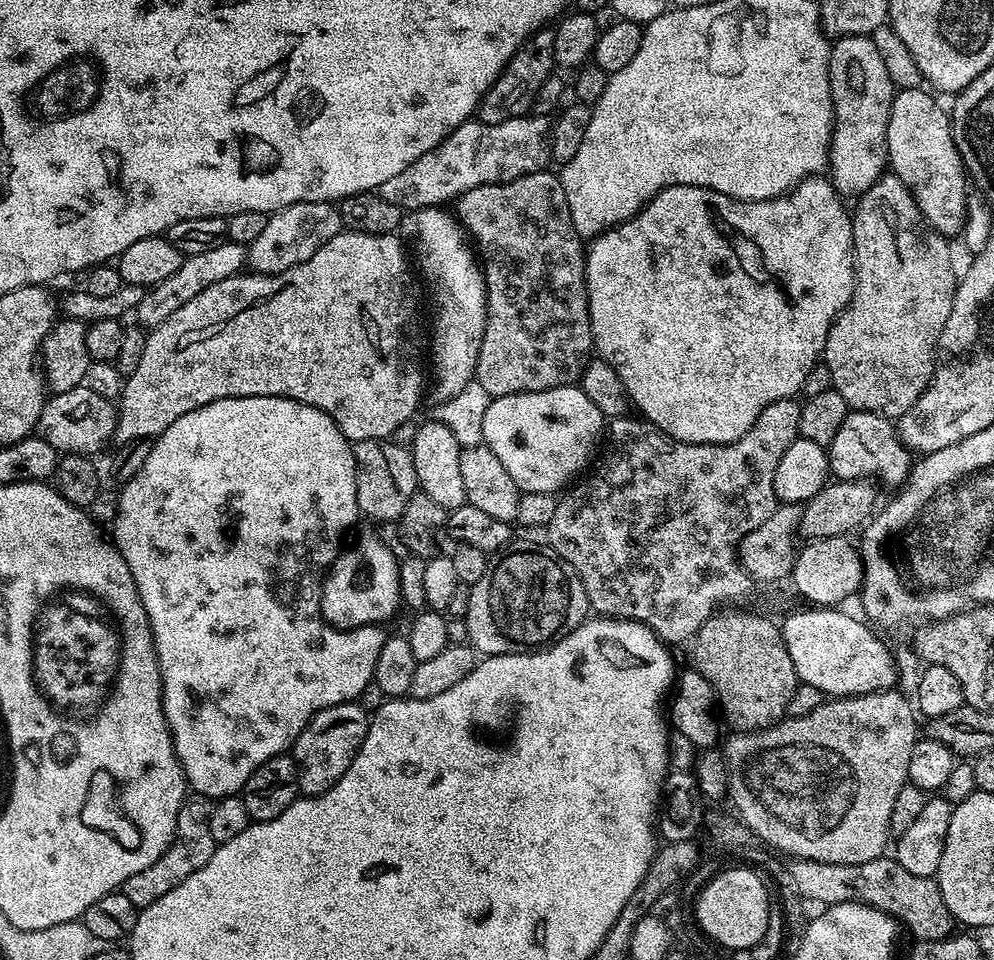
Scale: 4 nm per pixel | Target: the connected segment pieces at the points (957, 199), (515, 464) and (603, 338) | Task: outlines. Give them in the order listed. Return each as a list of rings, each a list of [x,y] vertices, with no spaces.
[[[904,88],[895,93],[886,126],[888,168],[908,187],[926,222],[945,238],[959,237],[964,230],[966,205],[970,199],[964,159],[952,137],[952,122],[931,91]]]
[[[580,386],[551,388],[541,392],[519,392],[509,396],[497,396],[490,402],[486,418],[482,418],[483,447],[489,448],[494,458],[498,458],[502,466],[506,466],[506,474],[514,478],[521,492],[556,494],[567,489],[581,475],[579,472],[587,466],[588,459],[592,456],[592,447],[602,440],[605,428],[606,418]]]
[[[823,175],[810,176],[796,185],[791,192],[782,196],[775,196],[772,200],[731,200],[726,194],[718,194],[709,188],[670,186],[662,189],[638,214],[634,214],[629,220],[616,224],[613,228],[607,228],[603,234],[595,237],[587,245],[584,257],[584,277],[588,287],[588,313],[590,314],[590,326],[592,327],[592,343],[598,356],[616,371],[618,378],[622,378],[622,386],[626,390],[631,407],[635,411],[637,408],[640,411],[637,413],[643,419],[675,440],[690,442],[691,444],[729,444],[738,438],[742,438],[742,434],[746,434],[746,430],[750,430],[750,426],[754,426],[758,414],[762,414],[762,410],[766,410],[766,406],[770,406],[779,400],[791,400],[801,391],[803,384],[806,382],[806,374],[810,373],[811,368],[824,355],[826,338],[828,337],[828,331],[832,329],[832,323],[835,322],[837,316],[840,315],[840,311],[847,306],[854,294],[854,282],[856,281],[854,230],[852,229],[852,218],[849,209],[844,209],[843,203],[845,204],[845,201],[833,186],[831,179],[825,178]]]

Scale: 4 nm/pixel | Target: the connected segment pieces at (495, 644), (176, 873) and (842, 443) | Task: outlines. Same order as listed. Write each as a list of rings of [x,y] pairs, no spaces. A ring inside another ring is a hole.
[[[513,539],[491,557],[486,574],[468,593],[468,644],[481,657],[505,656],[547,646],[589,619],[582,578],[558,553],[543,543]]]
[[[189,795],[178,814],[176,837],[172,845],[164,851],[162,858],[158,858],[158,862],[154,862],[146,870],[134,874],[134,878],[130,878],[124,883],[122,892],[126,898],[130,898],[130,902],[137,910],[158,902],[158,898],[162,898],[162,894],[170,894],[170,890],[174,890],[174,886],[186,882],[186,878],[190,878],[190,874],[202,870],[202,866],[206,866],[206,862],[210,862],[210,858],[216,853],[218,847],[215,838],[210,834],[212,805],[213,801],[207,796]]]
[[[849,411],[842,422],[834,442],[827,447],[828,467],[836,480],[867,480],[880,476],[881,485],[889,484],[892,490],[899,489],[908,479],[914,463],[896,430],[896,425],[879,412]]]

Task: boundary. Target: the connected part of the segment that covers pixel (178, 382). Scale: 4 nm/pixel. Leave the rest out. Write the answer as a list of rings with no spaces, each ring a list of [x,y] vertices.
[[[342,230],[334,238],[330,238],[330,242],[326,242],[326,246],[322,246],[310,258],[306,258],[306,262],[302,262],[298,266],[294,266],[290,270],[282,270],[276,274],[263,276],[261,272],[252,272],[245,274],[237,274],[226,278],[222,282],[214,282],[214,286],[206,286],[206,290],[202,290],[202,294],[194,294],[194,298],[190,298],[190,302],[186,302],[186,306],[181,306],[179,310],[174,310],[174,314],[170,314],[170,318],[166,318],[162,323],[155,325],[144,337],[144,349],[142,350],[142,358],[138,358],[138,366],[134,366],[132,372],[127,373],[124,380],[124,389],[118,399],[118,411],[116,414],[116,435],[117,441],[123,442],[133,440],[134,438],[142,438],[143,440],[161,436],[166,430],[166,426],[170,426],[170,422],[174,422],[178,418],[182,418],[182,414],[190,414],[190,410],[198,410],[198,406],[206,406],[210,402],[218,402],[222,398],[254,398],[255,396],[277,396],[278,398],[286,398],[294,402],[302,402],[306,406],[314,406],[318,410],[322,410],[328,417],[335,422],[338,430],[342,430],[342,434],[349,442],[358,440],[387,440],[392,437],[394,430],[398,430],[398,426],[402,426],[402,422],[412,420],[415,417],[416,407],[420,404],[420,399],[424,396],[424,372],[426,376],[426,368],[420,365],[420,324],[416,321],[416,296],[412,293],[412,276],[408,273],[408,260],[404,257],[404,248],[400,245],[399,235],[393,234],[366,234],[365,232],[350,232]]]

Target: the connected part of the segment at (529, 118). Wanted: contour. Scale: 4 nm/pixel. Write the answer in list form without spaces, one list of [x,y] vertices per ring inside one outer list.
[[[532,115],[515,116],[497,124],[484,124],[478,118],[468,120],[445,136],[434,150],[422,154],[418,162],[410,162],[406,170],[382,182],[378,194],[401,210],[434,208],[447,205],[447,200],[455,201],[471,188],[508,183],[523,175],[545,171],[552,160],[550,120]]]

